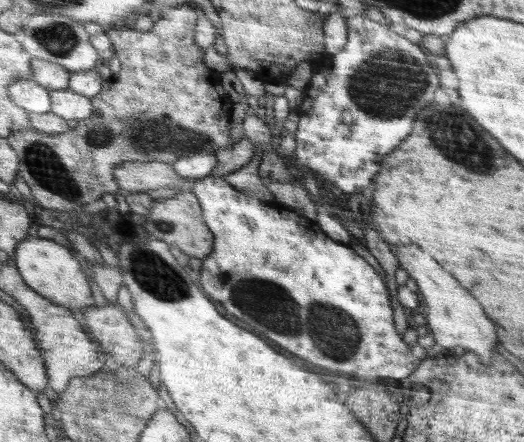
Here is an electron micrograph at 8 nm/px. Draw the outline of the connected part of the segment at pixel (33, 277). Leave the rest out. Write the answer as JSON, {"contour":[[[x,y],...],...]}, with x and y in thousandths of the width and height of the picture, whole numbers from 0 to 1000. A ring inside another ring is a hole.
{"contour":[[[53,536],[34,557],[31,588],[50,638],[90,676],[153,706],[179,692],[181,681],[168,643],[168,624],[153,604],[151,588],[126,557],[92,538]]]}

